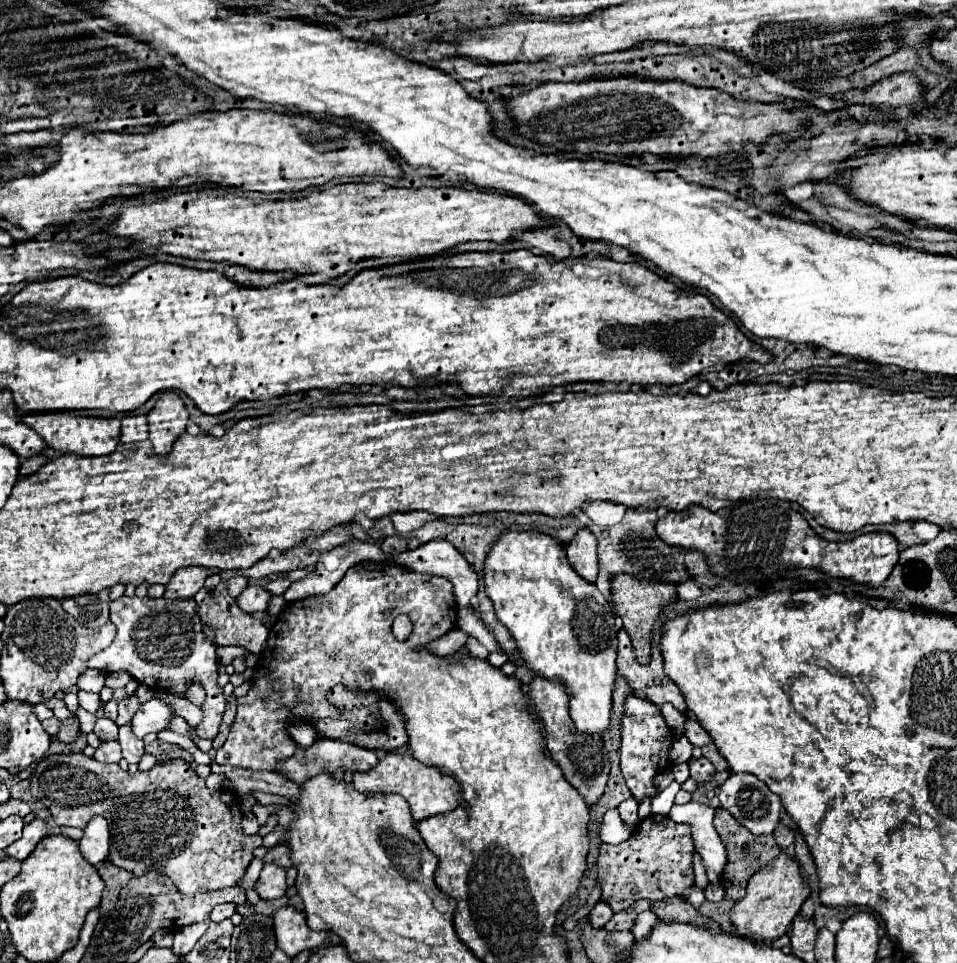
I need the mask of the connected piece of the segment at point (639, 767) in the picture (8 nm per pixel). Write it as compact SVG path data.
M629 695L623 709L623 721L621 721L621 771L625 777L625 783L633 797L641 803L645 797L657 795L655 777L671 767L669 749L673 743L673 733L667 727L661 711L657 705L651 705L647 699L639 699L635 695Z

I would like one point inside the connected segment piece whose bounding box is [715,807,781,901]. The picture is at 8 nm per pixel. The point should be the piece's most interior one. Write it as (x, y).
(746, 853)

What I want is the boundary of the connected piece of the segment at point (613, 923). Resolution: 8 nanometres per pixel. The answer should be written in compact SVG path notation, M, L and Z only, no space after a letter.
M637 901L635 905L631 905L631 909L613 915L613 917L609 919L609 923L605 925L605 929L609 929L609 931L633 929L633 923L635 923L637 915L639 915L641 911L647 911L647 909L651 909L651 901Z

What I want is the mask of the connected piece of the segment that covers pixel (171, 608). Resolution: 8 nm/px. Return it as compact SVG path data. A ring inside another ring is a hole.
M121 597L111 603L111 623L117 627L113 643L89 659L89 667L103 673L127 671L139 683L151 689L165 689L181 693L187 681L205 685L206 699L197 735L201 739L215 739L225 711L223 687L218 685L218 660L215 645L201 631L201 619L195 611L195 599L151 599L151 597Z

